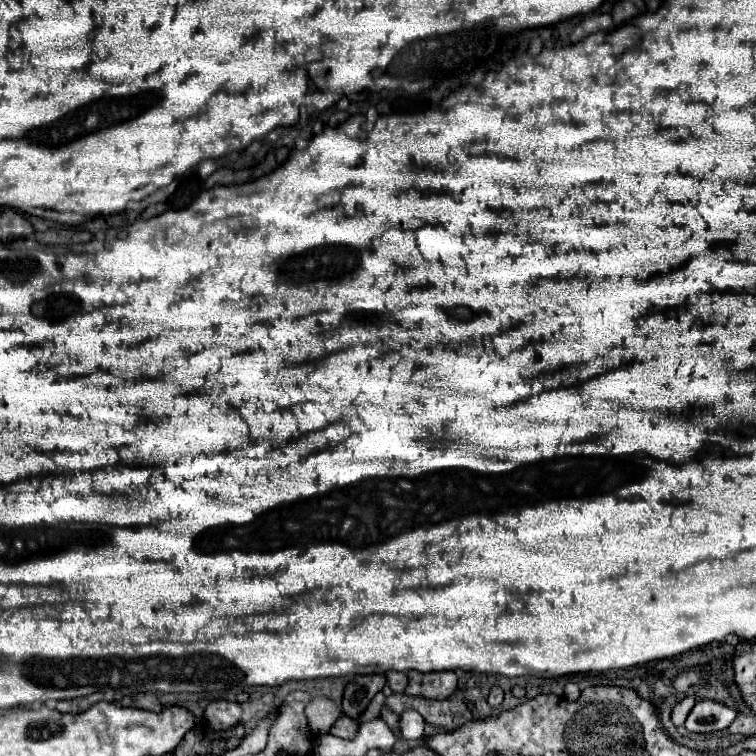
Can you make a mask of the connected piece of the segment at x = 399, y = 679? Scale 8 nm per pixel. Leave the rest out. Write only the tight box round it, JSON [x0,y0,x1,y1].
[386,672,408,694]

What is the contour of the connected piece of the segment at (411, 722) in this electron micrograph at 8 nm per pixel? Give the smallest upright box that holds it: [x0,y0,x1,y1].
[400,710,424,740]

